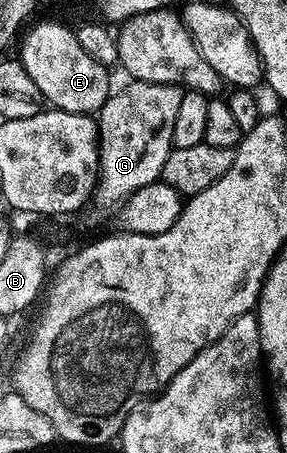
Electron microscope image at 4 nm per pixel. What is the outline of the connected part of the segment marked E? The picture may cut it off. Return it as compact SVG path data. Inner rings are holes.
M42 23L27 36L23 36L18 57L28 72L35 77L35 83L45 100L57 110L95 114L111 96L109 68L91 57L77 40L75 32L58 23Z

